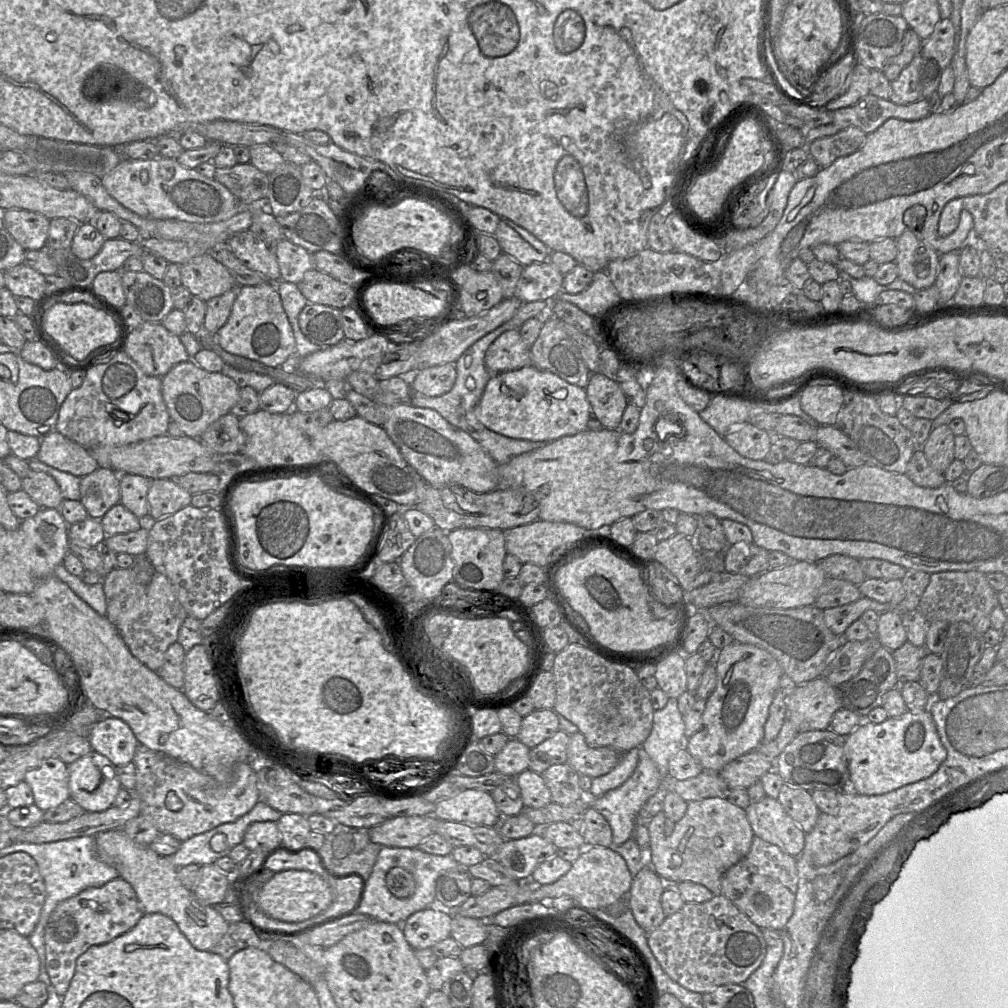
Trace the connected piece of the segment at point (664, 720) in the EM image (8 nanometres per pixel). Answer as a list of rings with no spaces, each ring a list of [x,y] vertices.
[[[669,698],[664,708],[655,710],[651,732],[641,748],[655,763],[661,775],[666,777],[669,760],[685,747],[686,741],[684,718],[678,709],[678,701]]]

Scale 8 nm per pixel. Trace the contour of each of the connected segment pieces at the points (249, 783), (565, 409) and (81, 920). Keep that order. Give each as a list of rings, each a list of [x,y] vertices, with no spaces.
[[[140,745],[132,762],[136,768],[133,794],[141,800],[140,814],[151,817],[160,834],[170,834],[180,841],[236,821],[260,800],[253,763],[237,763],[231,782],[220,784],[187,763]]]
[[[529,364],[517,370],[491,374],[475,407],[475,416],[489,430],[510,438],[554,441],[587,429],[591,405],[585,388]]]
[[[118,876],[100,887],[90,887],[61,901],[49,916],[44,932],[45,965],[47,974],[59,996],[64,996],[73,978],[76,960],[89,947],[105,944],[132,929],[144,915],[131,884]]]

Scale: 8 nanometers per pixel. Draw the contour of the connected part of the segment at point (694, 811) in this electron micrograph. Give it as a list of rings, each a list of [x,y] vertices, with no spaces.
[[[719,796],[719,797],[713,797],[713,798],[705,798],[700,799],[697,801],[691,801],[688,802],[687,810],[684,814],[684,816],[675,823],[675,827],[673,829],[673,832],[666,836],[663,832],[663,838],[660,838],[657,836],[657,822],[649,820],[648,824],[648,831],[649,831],[649,845],[648,845],[648,863],[653,868],[655,873],[667,884],[667,885],[676,885],[681,882],[694,882],[701,884],[708,888],[713,895],[722,895],[721,893],[721,887],[722,887],[722,876],[723,874],[734,864],[739,862],[741,859],[743,859],[749,852],[750,847],[752,845],[753,838],[755,837],[752,828],[750,826],[750,823],[747,818],[746,810],[739,808],[738,806],[731,803],[726,796]]]

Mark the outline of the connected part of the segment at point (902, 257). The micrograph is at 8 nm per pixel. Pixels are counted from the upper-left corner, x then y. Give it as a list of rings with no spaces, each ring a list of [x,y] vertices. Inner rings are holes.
[[[912,231],[903,232],[896,244],[898,277],[916,290],[932,286],[938,273],[940,254]]]

